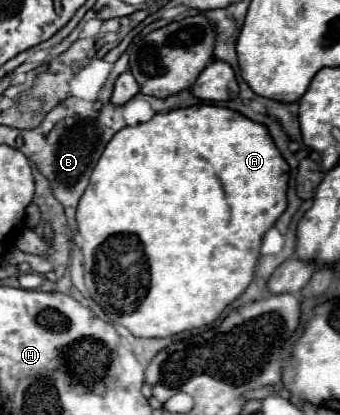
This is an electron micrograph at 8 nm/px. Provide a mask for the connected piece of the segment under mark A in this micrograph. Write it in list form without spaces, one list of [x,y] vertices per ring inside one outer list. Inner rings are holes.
[[[197,104],[191,108],[171,110],[167,114],[155,114],[149,122],[127,126],[105,146],[101,160],[97,162],[89,188],[79,200],[77,206],[77,228],[79,228],[79,246],[83,252],[83,268],[85,268],[85,286],[91,298],[101,306],[101,310],[111,318],[111,322],[119,322],[125,326],[135,338],[167,338],[181,334],[185,330],[209,326],[223,310],[235,302],[251,284],[255,264],[261,250],[261,240],[265,232],[275,226],[277,218],[287,208],[287,182],[289,182],[289,166],[275,148],[265,126],[245,118],[239,112],[229,108],[213,106],[213,104]]]

